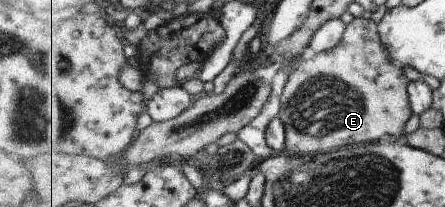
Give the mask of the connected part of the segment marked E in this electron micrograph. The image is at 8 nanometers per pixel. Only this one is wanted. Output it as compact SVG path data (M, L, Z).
M362 17L347 22L343 40L335 48L316 53L312 58L299 62L289 74L281 94L278 113L286 128L286 152L301 156L365 143L405 144L407 136L403 134L413 113L408 93L409 83L403 67L398 67L390 59L377 23Z

